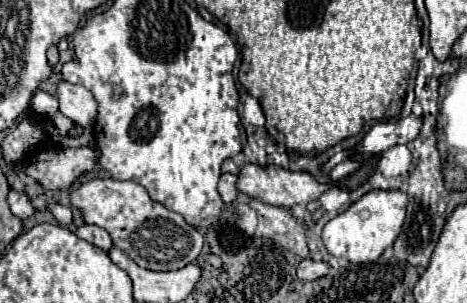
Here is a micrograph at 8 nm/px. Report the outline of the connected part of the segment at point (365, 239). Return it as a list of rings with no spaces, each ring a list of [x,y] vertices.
[[[373,190],[359,202],[351,204],[349,210],[329,220],[323,228],[323,244],[331,256],[347,258],[353,264],[375,262],[385,248],[393,246],[405,221],[407,194],[401,190]]]

